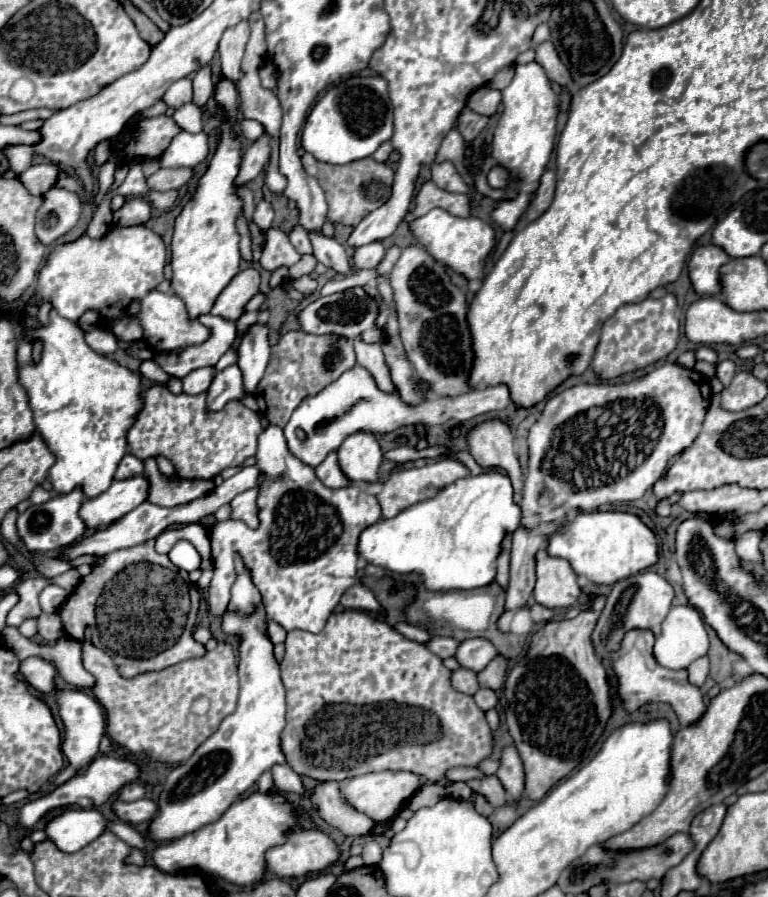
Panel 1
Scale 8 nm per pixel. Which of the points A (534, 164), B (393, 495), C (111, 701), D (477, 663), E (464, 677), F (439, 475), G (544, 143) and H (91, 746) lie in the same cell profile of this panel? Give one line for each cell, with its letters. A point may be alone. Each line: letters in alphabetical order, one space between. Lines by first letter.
A G
B F
C
D
E
H

